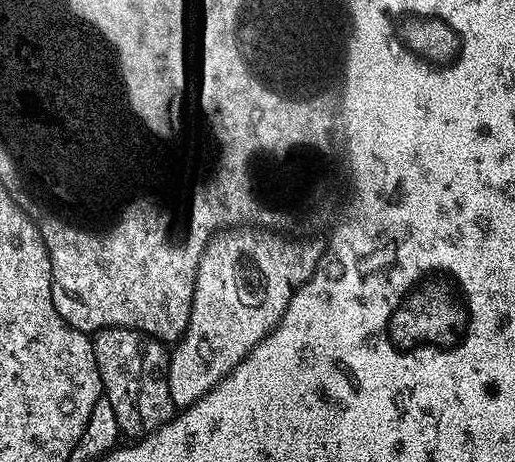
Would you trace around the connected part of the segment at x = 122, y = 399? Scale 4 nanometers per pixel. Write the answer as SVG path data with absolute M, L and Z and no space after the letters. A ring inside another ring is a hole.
M109 326L105 330L98 330L92 335L92 340L95 364L99 364L103 396L111 400L111 408L115 408L115 420L119 420L122 435L126 439L136 440L165 425L175 413L171 392L167 388L169 354L166 343L143 333L142 330L132 330L126 326Z

